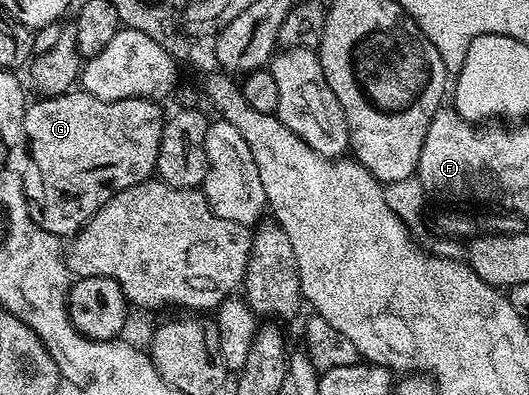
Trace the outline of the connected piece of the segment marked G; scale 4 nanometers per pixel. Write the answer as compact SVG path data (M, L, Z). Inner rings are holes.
M81 88L37 100L27 105L22 131L42 186L27 185L26 197L34 223L66 240L86 226L116 192L147 181L157 171L164 113L152 98L109 102Z

